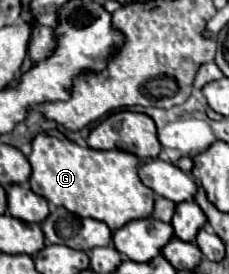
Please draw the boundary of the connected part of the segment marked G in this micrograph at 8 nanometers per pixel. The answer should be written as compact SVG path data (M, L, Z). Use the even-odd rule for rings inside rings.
M41 132L31 140L31 154L27 156L31 164L31 176L29 176L29 186L35 194L47 198L55 206L65 206L69 212L85 218L95 218L105 222L111 230L121 228L123 224L139 218L149 218L153 212L153 190L149 190L139 178L137 178L137 166L139 158L123 152L123 150L93 150L93 148L83 148L75 142L71 142L67 136L59 134L47 134Z

